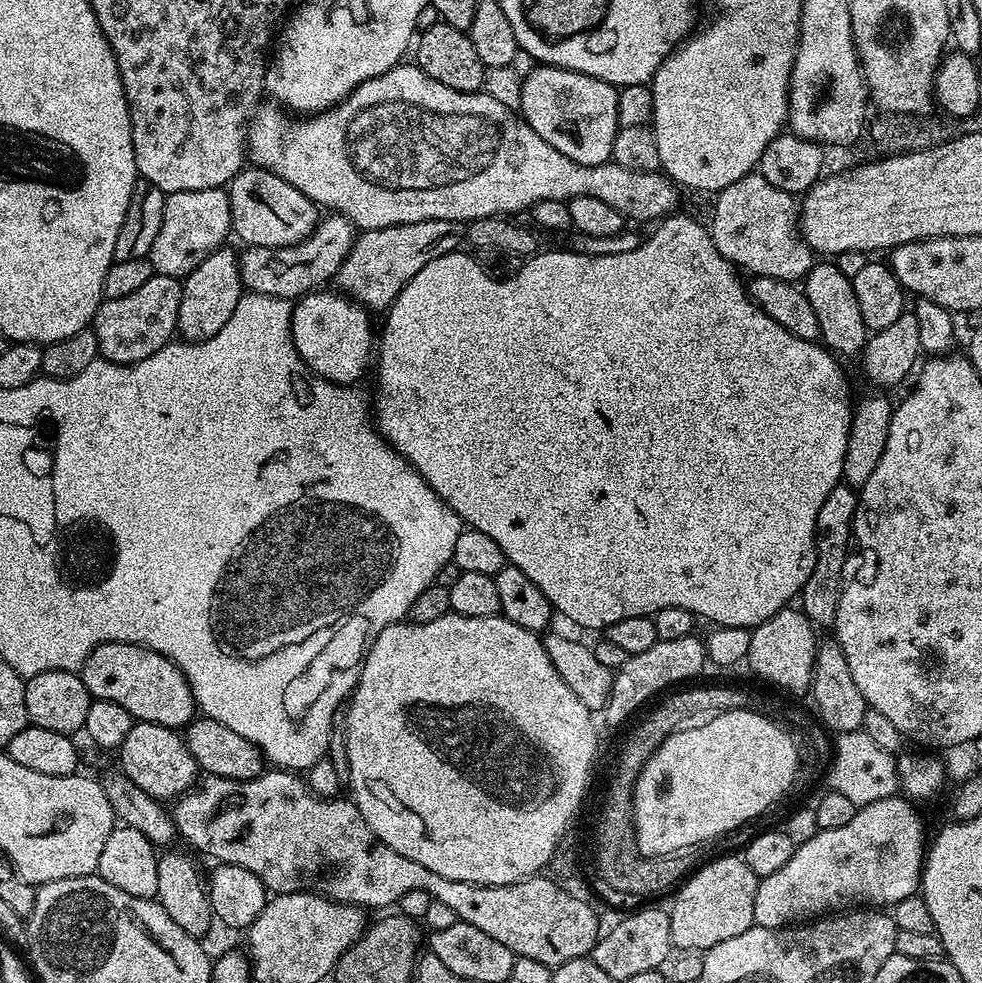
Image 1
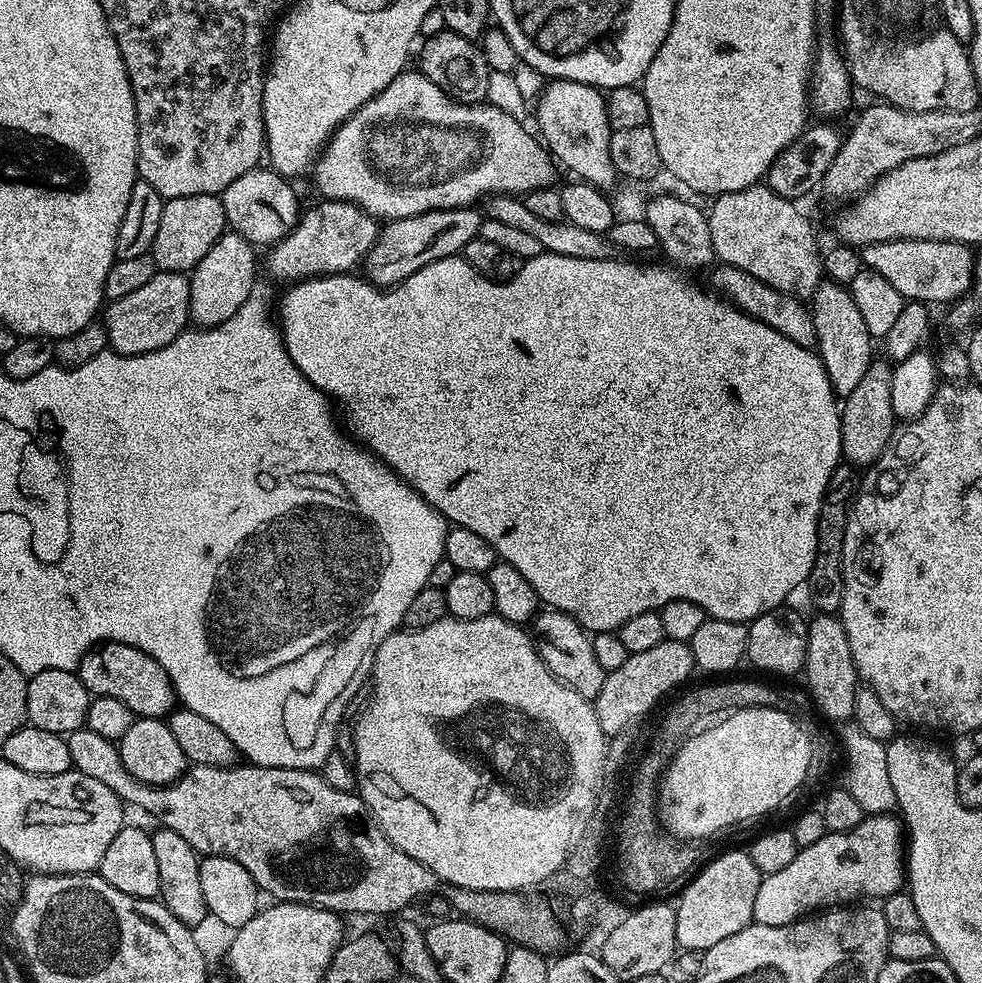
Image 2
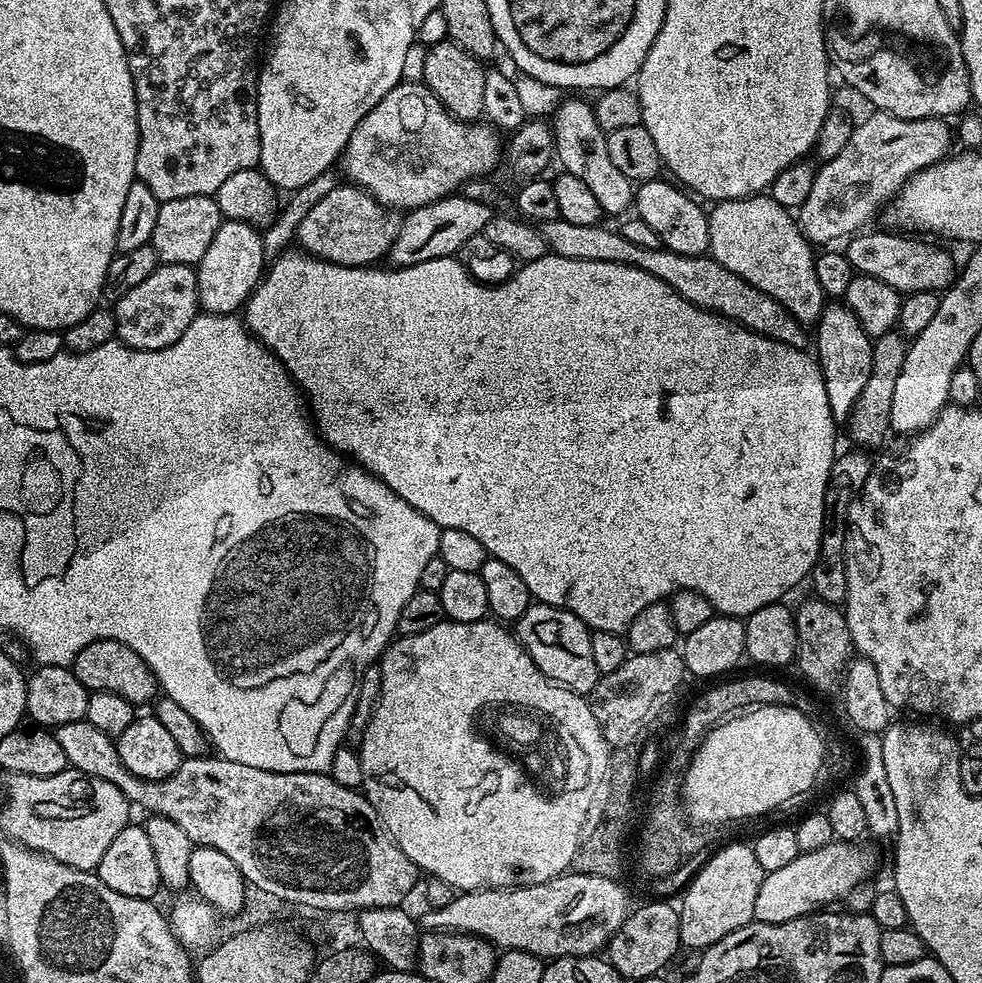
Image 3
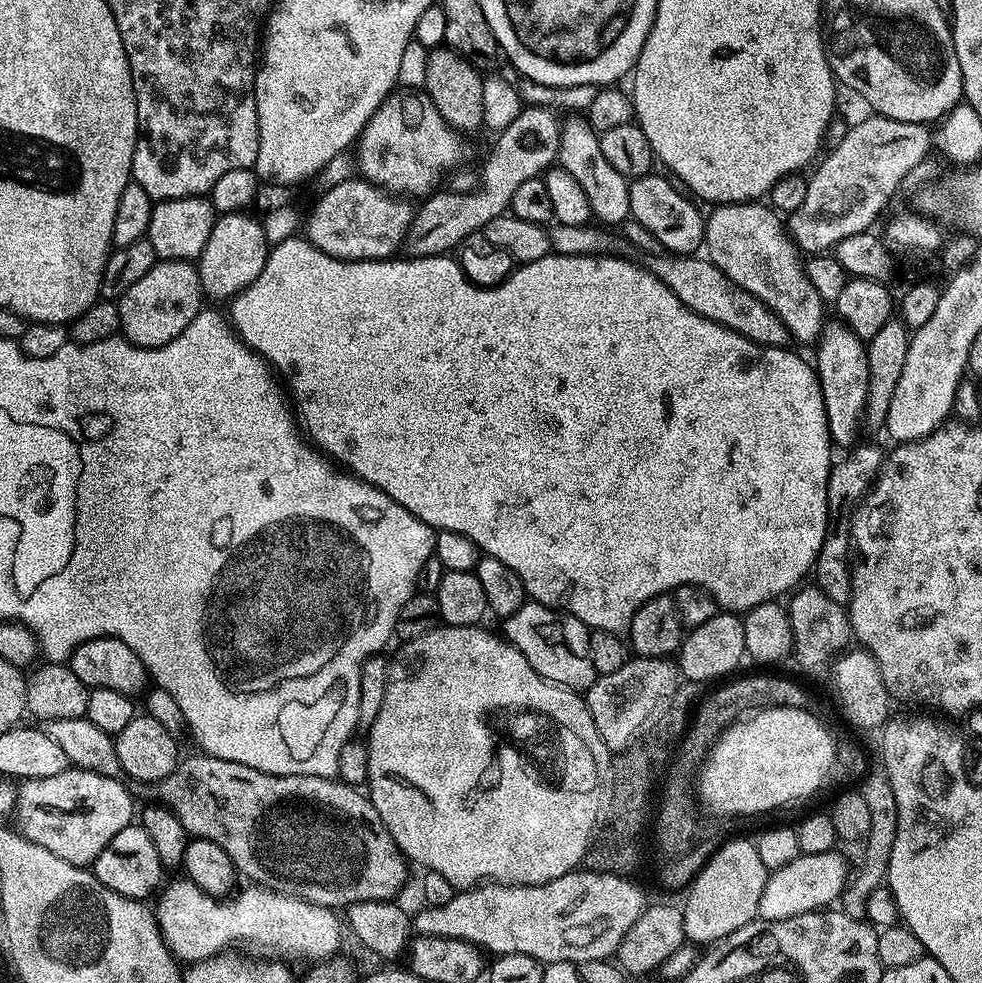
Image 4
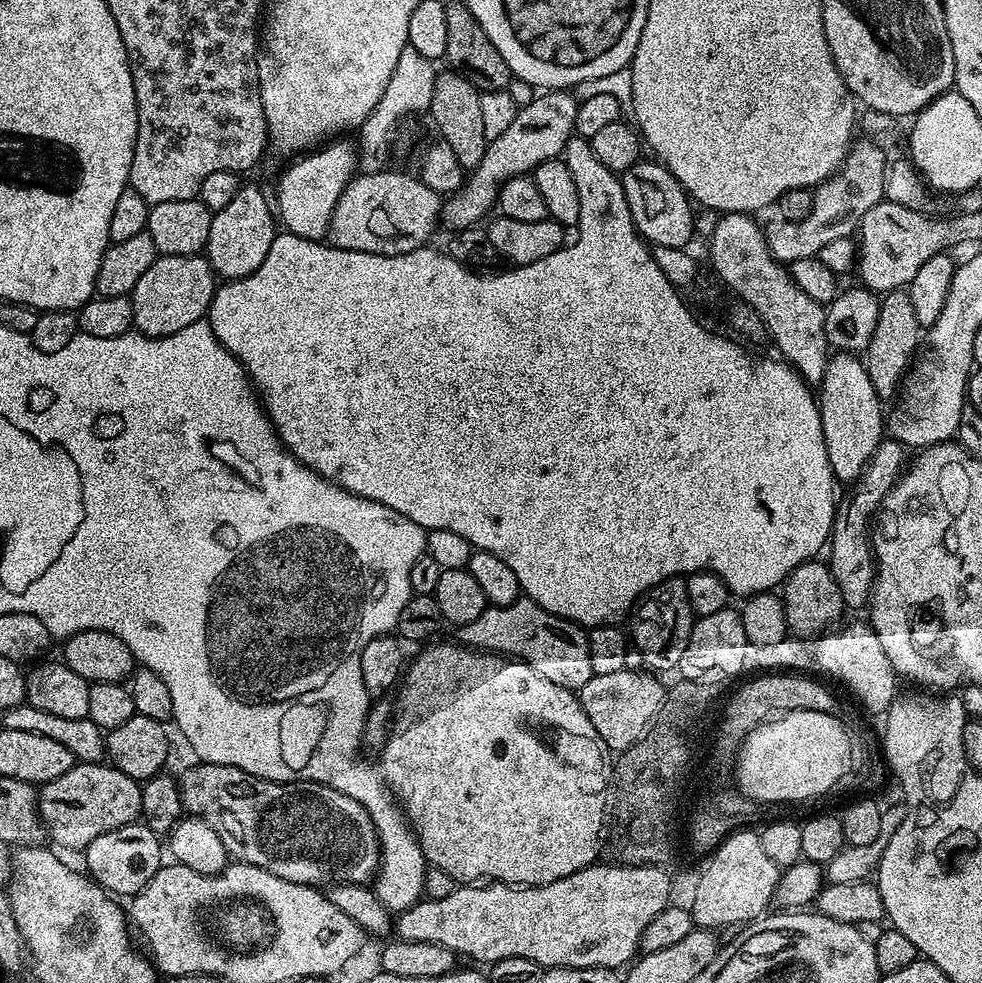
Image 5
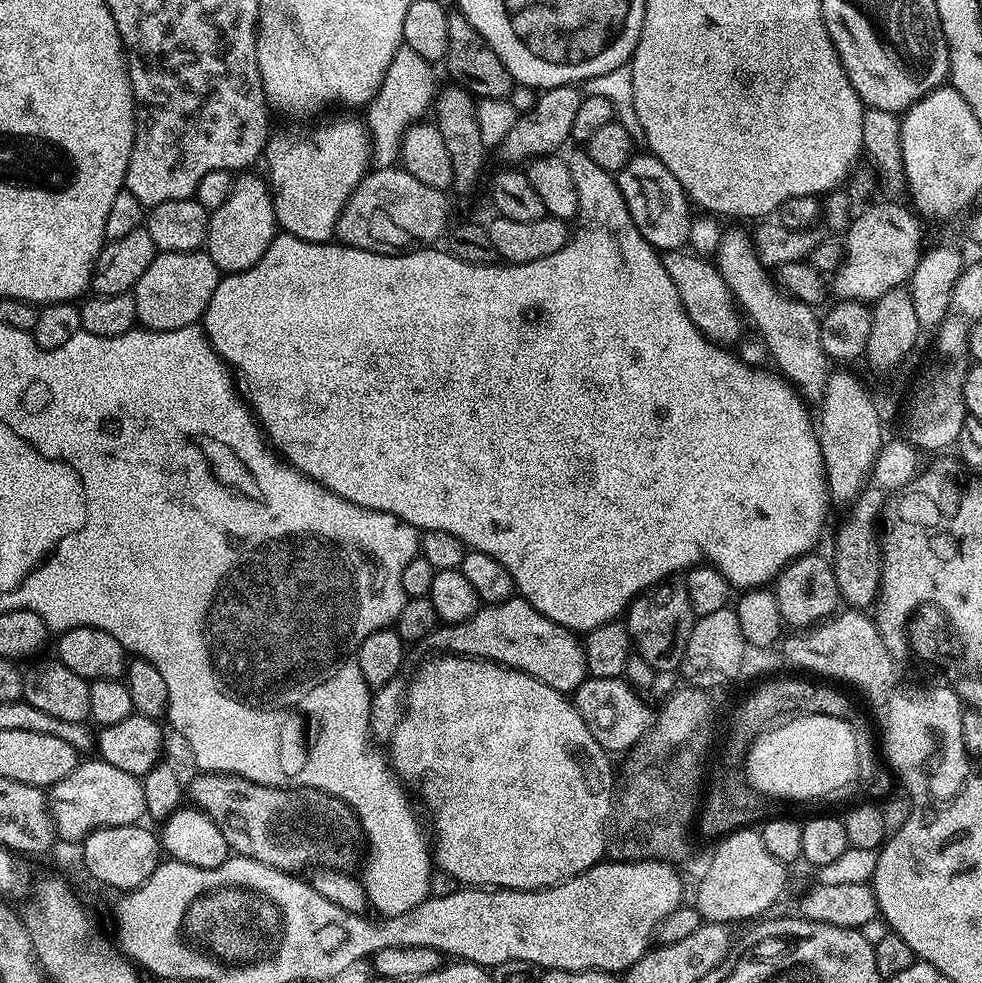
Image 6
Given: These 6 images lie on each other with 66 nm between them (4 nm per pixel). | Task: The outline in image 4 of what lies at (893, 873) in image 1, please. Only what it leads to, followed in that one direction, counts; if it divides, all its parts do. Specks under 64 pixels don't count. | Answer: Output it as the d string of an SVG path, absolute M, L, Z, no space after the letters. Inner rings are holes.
M833 850L826 854L801 854L790 862L790 866L782 866L769 875L766 886L762 890L760 910L761 920L785 920L798 914L819 912L835 905L839 901L850 876L850 868L844 865L839 851Z

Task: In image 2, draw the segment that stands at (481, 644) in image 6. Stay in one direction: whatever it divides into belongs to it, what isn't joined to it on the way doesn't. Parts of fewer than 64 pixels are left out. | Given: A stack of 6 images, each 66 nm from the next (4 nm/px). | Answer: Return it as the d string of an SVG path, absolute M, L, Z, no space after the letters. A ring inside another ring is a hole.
M540 610L531 621L530 635L536 646L536 653L540 655L550 674L554 674L563 684L573 688L582 698L590 702L595 701L598 690L602 690L606 674L594 659L591 639L586 638L585 629L580 627L579 622L564 612Z

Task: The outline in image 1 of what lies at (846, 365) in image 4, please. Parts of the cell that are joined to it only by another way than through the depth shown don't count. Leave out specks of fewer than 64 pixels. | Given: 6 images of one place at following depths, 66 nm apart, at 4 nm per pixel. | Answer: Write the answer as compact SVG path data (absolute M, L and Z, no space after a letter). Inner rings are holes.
M820 262L813 263L808 275L805 276L802 281L802 287L806 294L806 298L810 298L810 306L814 306L814 315L818 318L820 340L824 347L837 357L859 357L864 351L864 345L868 342L870 330L866 326L866 322L862 322L862 310L858 306L858 298L854 298L852 278L846 274L842 274L842 270L838 270L838 266L834 262L824 263L828 264L820 264Z

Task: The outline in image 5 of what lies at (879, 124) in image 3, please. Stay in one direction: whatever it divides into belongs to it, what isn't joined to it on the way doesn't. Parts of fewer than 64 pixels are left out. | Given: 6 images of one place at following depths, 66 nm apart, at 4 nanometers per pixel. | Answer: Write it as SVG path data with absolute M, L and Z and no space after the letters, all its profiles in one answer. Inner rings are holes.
M868 138L860 139L849 149L848 156L839 171L828 180L816 186L812 195L810 214L797 220L776 220L765 223L764 237L767 248L777 261L791 264L802 258L817 256L823 246L837 238L849 237L855 233L861 217L867 210L880 204L884 198L885 163L882 162L881 145Z

